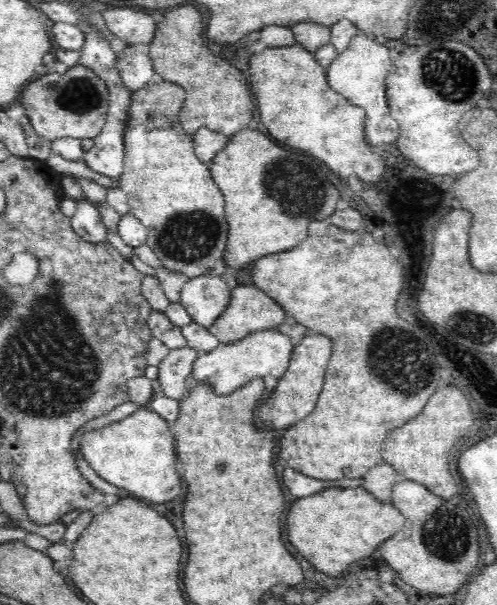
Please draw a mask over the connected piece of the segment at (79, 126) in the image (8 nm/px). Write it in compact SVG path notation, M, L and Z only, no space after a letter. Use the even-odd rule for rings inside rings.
M81 65L69 67L64 74L54 73L50 69L42 70L40 74L44 74L44 76L32 78L34 82L28 84L21 97L21 104L26 108L26 114L36 134L44 140L51 141L61 138L93 139L98 136L107 122L109 110L109 90L106 82L92 70Z

